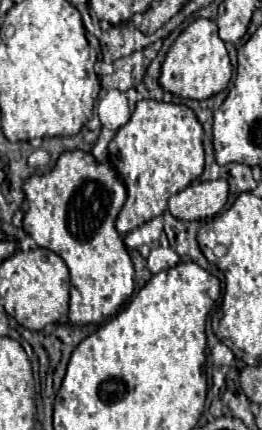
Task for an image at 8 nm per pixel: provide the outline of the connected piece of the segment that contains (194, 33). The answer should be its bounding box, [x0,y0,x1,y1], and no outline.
[158,18,232,100]

